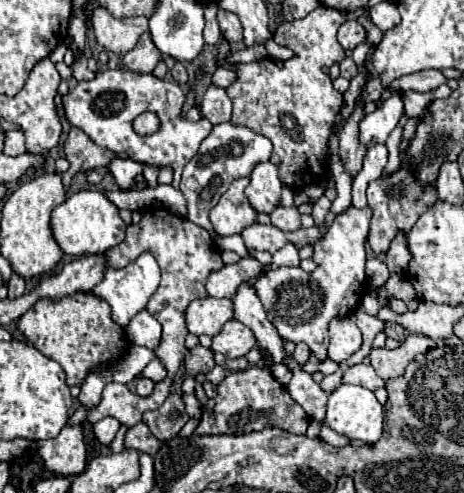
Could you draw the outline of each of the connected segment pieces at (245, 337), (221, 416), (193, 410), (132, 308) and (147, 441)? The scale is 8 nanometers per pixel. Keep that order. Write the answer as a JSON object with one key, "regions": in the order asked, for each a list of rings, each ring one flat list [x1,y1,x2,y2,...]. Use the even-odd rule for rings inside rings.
{"regions":[[[228,320,224,324,224,328,220,330,220,334,216,334,212,338,212,350,224,354,226,358,240,358,246,356,250,352,250,348,254,348,254,334,250,332,250,328,246,328,244,324,240,324,238,320]],[[250,366,242,372,230,372,220,384,218,394,208,402,212,414,202,414,202,420,194,434,246,434,252,430,262,430,266,426,276,426,292,434,306,434,308,416,290,398,284,384,280,384,270,370,264,366],[252,412,252,414,246,414]],[[188,394,188,396,184,396,184,402,186,402,186,412,188,412,192,418,200,418,200,414,202,414,202,406,200,406,196,394]],[[142,252,134,262,130,262,126,268,106,268,104,278,100,284,96,284,90,294,98,296,100,300,108,302,112,308,112,320,116,324,128,324,138,312,142,312,148,304,148,300,152,298,152,294,156,292,160,284,160,268,156,258,150,252]],[[138,422,136,426,128,428,126,438,124,438,126,448,134,448,138,452,146,452,150,456,156,454,156,450,160,448,160,442,154,438,154,434,146,428,144,422]]]}

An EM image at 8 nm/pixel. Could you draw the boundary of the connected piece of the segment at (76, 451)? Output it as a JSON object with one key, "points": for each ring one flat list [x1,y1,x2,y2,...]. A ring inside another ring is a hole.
{"points":[[68,424,56,438,34,442,34,448,42,456,46,470,62,476,76,476,84,472,87,454,80,430,80,425]]}

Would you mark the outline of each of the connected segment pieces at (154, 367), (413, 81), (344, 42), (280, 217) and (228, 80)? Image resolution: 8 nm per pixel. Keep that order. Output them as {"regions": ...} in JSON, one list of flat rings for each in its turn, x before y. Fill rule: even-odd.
{"regions":[[[154,358,154,360,142,370,140,376,146,376,146,378,150,378,150,380,154,380,154,382,160,382,160,380,164,380,164,378,168,376,168,372,166,372,164,364,162,364,158,358]],[[426,70,426,72,416,72,410,76,402,76,391,84,391,88,395,90,412,90,416,92,428,92,428,90,436,90,440,84,444,84,446,78,440,70]],[[356,20,344,22,338,30,338,42,344,50,354,50,358,44,366,42,366,30]],[[278,206,272,214,272,226,280,228,282,232,294,232,300,228,300,212,296,208,286,208,286,206]],[[218,66,216,72,212,74,212,82,216,86,222,86,222,88,228,88,232,82,236,82,238,74,234,68,224,68,224,66]]]}

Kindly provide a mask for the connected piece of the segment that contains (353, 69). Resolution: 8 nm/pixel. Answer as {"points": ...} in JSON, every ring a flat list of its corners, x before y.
{"points":[[344,58,344,60,340,62,340,76,352,80,356,74,358,74,358,66,356,66,356,62,354,62,352,58]]}

